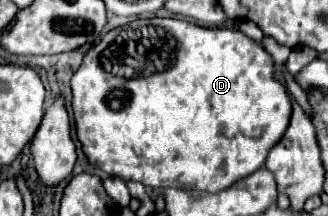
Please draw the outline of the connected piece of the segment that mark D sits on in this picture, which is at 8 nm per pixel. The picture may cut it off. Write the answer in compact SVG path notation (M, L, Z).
M158 17L136 19L116 29L110 29L84 55L80 69L74 73L70 81L70 87L72 87L72 109L74 109L74 121L76 121L76 135L78 135L78 141L82 143L82 151L88 157L90 165L102 169L104 173L112 177L120 177L124 181L138 181L152 189L178 187L178 189L186 189L192 193L214 193L258 171L264 165L266 155L272 149L272 143L276 143L276 139L280 139L280 135L284 133L284 127L288 127L288 115L292 107L286 87L282 83L276 83L274 79L274 61L262 49L260 43L248 39L244 33L232 27L208 29L208 27L198 27L194 23L188 23L188 21L158 19Z

